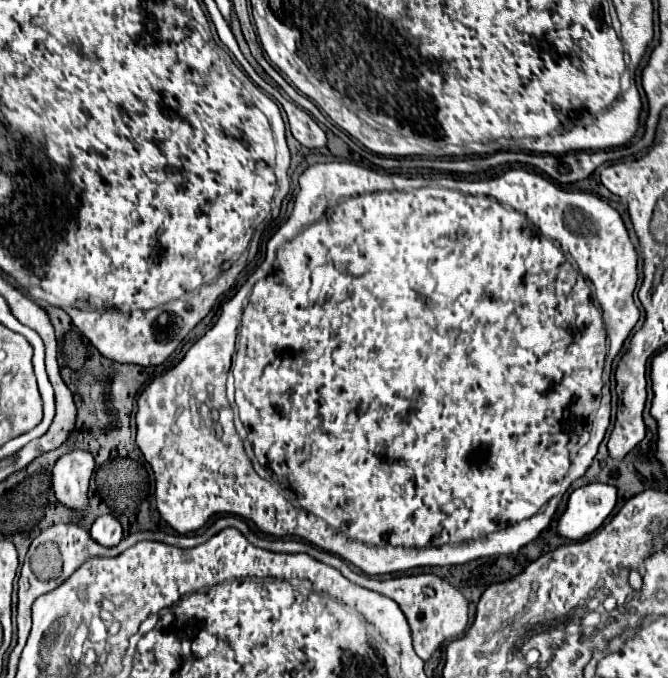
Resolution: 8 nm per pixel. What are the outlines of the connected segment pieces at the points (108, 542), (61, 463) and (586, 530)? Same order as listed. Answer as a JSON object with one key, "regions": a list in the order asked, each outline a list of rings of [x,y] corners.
{"regions":[[[[100,515],[92,529],[90,529],[90,535],[94,537],[94,541],[98,541],[100,545],[106,545],[106,547],[114,547],[118,545],[118,541],[122,539],[122,525],[120,521],[114,517],[114,515]]],[[[74,449],[62,455],[52,469],[56,499],[70,509],[84,509],[88,503],[88,487],[94,467],[94,455],[86,449]]],[[[588,483],[572,491],[566,511],[558,521],[558,533],[578,541],[596,531],[616,505],[618,489],[606,483]]]]}

